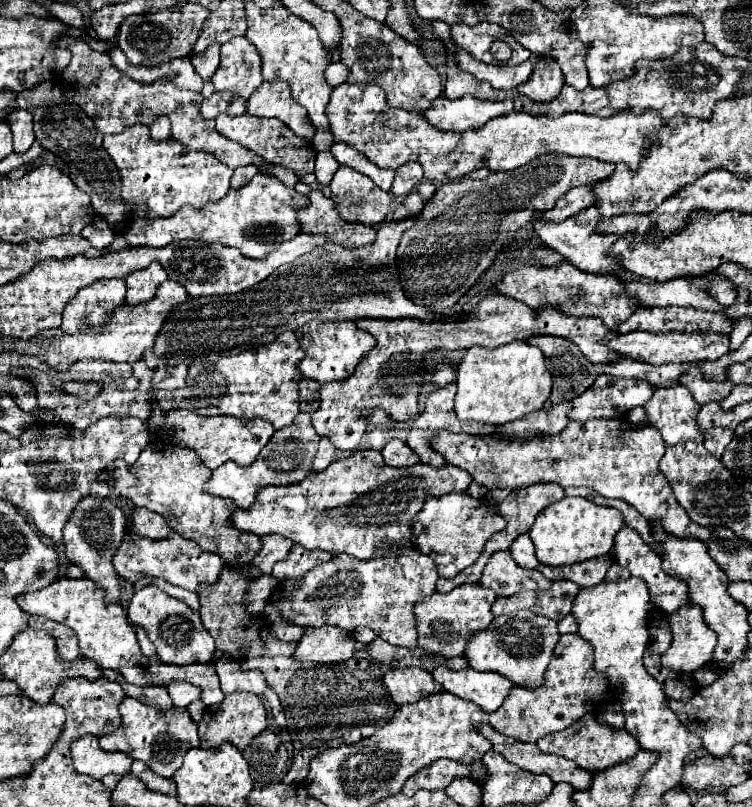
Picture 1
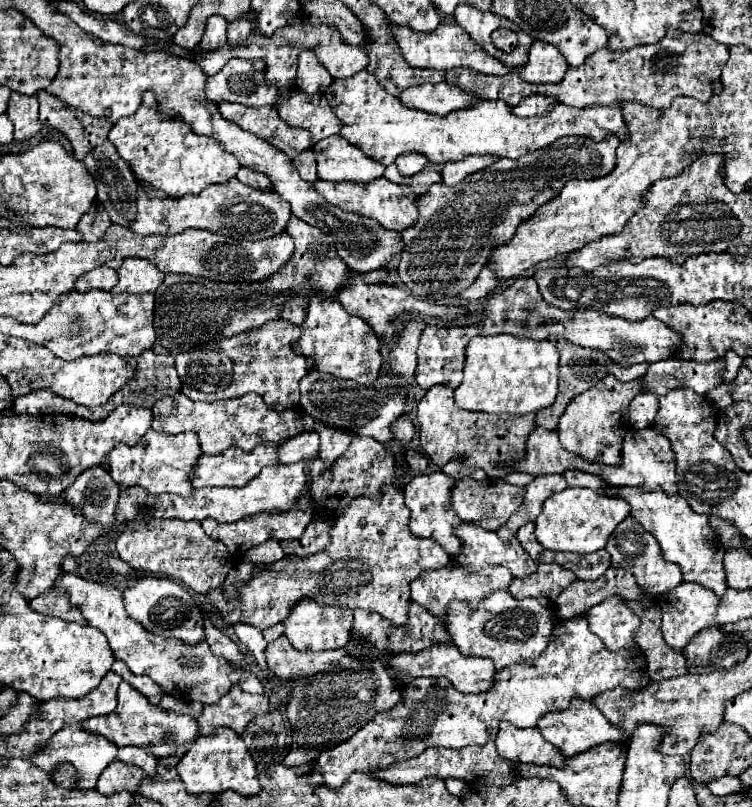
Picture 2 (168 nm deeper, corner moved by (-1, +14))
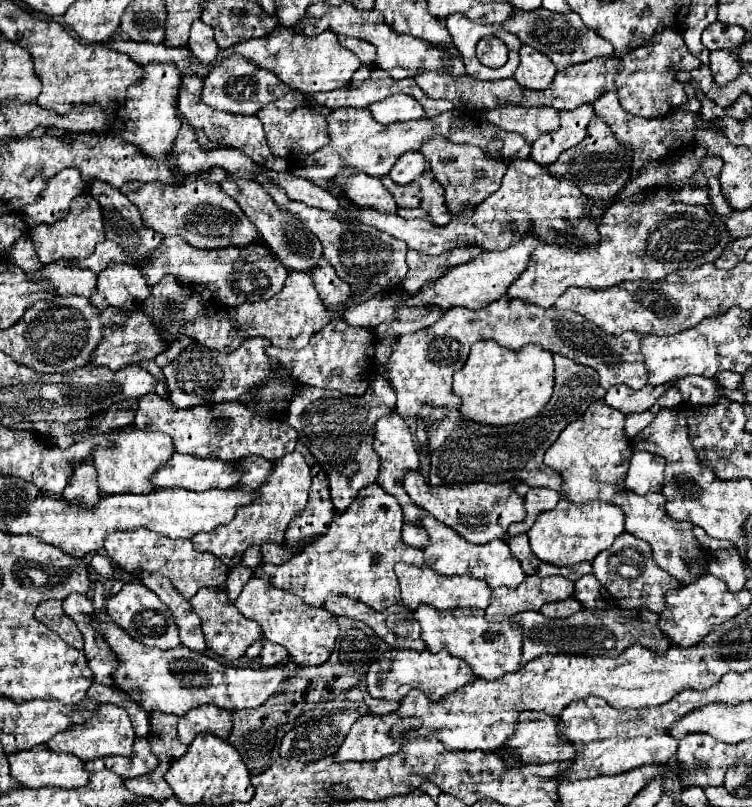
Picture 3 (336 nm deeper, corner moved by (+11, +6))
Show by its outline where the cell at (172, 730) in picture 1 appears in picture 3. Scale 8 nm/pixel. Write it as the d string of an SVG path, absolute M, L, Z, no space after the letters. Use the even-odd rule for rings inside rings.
M99 705L97 713L83 725L71 725L69 729L51 737L51 741L47 741L45 745L55 753L69 753L79 757L81 761L91 761L95 757L107 755L129 755L133 753L133 741L135 733L127 713L123 713L123 709L115 709L115 705Z

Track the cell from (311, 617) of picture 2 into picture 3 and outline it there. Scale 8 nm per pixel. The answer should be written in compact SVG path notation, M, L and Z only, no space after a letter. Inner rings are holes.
M251 577L239 593L235 607L243 617L257 621L263 629L263 637L271 643L285 647L287 653L295 659L295 663L301 667L323 665L333 653L335 639L339 635L337 617L325 611L323 607L311 607L305 601L301 601L301 597L269 585L265 579Z

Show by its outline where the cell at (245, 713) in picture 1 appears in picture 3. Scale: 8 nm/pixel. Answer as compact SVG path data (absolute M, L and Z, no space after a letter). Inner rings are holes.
M215 705L195 707L189 709L183 719L179 719L179 741L191 741L199 733L211 733L215 737L227 739L231 725L231 713L225 709L215 709Z

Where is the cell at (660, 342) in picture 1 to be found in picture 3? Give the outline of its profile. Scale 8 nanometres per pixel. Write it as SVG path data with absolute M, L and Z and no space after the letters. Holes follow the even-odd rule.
M505 295L477 311L449 309L431 327L397 337L395 345L391 345L391 357L385 365L385 379L391 383L397 395L395 411L407 419L419 417L423 405L459 409L461 397L457 397L451 389L453 373L465 365L471 345L485 339L497 341L501 347L507 349L521 349L527 343L537 343L551 353L569 357L579 365L593 367L601 377L603 389L609 389L613 385L643 389L647 383L647 369L643 365L643 355L639 349L641 337L635 337L635 333L607 337L607 333L587 323L587 319L579 313L559 311L553 307L543 309L539 305L527 305L527 301L511 301Z

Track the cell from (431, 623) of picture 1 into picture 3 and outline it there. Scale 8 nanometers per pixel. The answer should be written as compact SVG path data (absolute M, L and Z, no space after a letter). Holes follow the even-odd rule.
M397 563L395 573L401 585L401 601L405 607L415 611L419 605L427 603L431 607L439 610L449 610L451 607L475 607L475 609L487 609L489 599L491 599L491 589L487 589L485 581L479 581L475 577L447 577L439 575L431 567L423 565L407 565L407 563Z

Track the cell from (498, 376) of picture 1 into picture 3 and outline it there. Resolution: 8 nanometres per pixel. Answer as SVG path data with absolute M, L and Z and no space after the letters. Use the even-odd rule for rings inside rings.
M481 341L471 347L463 369L453 375L453 391L463 399L461 415L477 423L511 425L535 417L551 399L555 383L553 355L539 345L505 349L495 341Z

